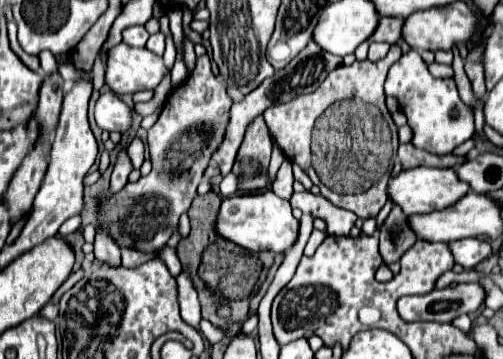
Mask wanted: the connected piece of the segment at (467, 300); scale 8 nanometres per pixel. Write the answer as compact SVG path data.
M460 283L446 289L432 289L424 295L398 299L398 313L404 321L438 321L450 323L462 313L482 307L486 291L478 283Z

